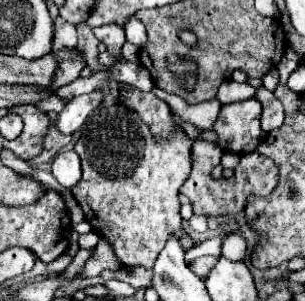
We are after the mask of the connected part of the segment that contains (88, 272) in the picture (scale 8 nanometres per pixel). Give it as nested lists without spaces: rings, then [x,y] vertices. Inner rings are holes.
[[[103,236],[99,237],[99,241],[92,257],[86,262],[78,276],[83,278],[91,278],[99,276],[103,270],[118,270],[121,263],[116,257],[111,244],[105,240]]]

